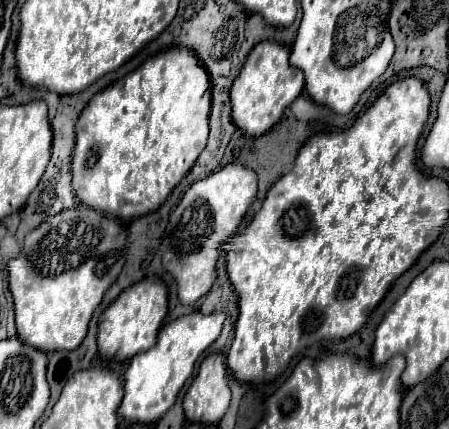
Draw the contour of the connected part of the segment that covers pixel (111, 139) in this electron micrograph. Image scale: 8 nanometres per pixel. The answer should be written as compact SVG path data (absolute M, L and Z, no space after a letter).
M171 48L149 58L133 74L97 92L77 120L77 142L71 158L73 190L81 204L115 220L133 220L155 212L185 178L207 144L211 112L211 80L195 52Z

